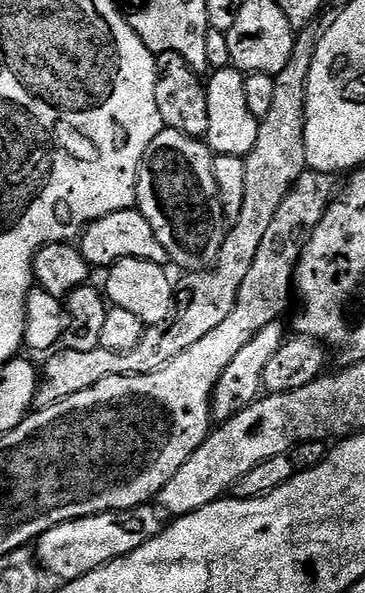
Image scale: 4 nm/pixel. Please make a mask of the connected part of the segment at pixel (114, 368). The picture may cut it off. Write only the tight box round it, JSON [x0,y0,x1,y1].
[36,31,316,409]

